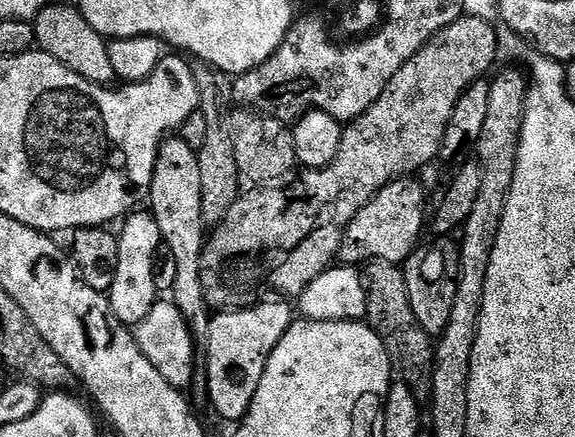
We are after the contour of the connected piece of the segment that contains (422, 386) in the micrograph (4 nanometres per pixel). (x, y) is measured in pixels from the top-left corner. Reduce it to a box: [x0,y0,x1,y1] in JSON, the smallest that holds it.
[366,262,436,404]

